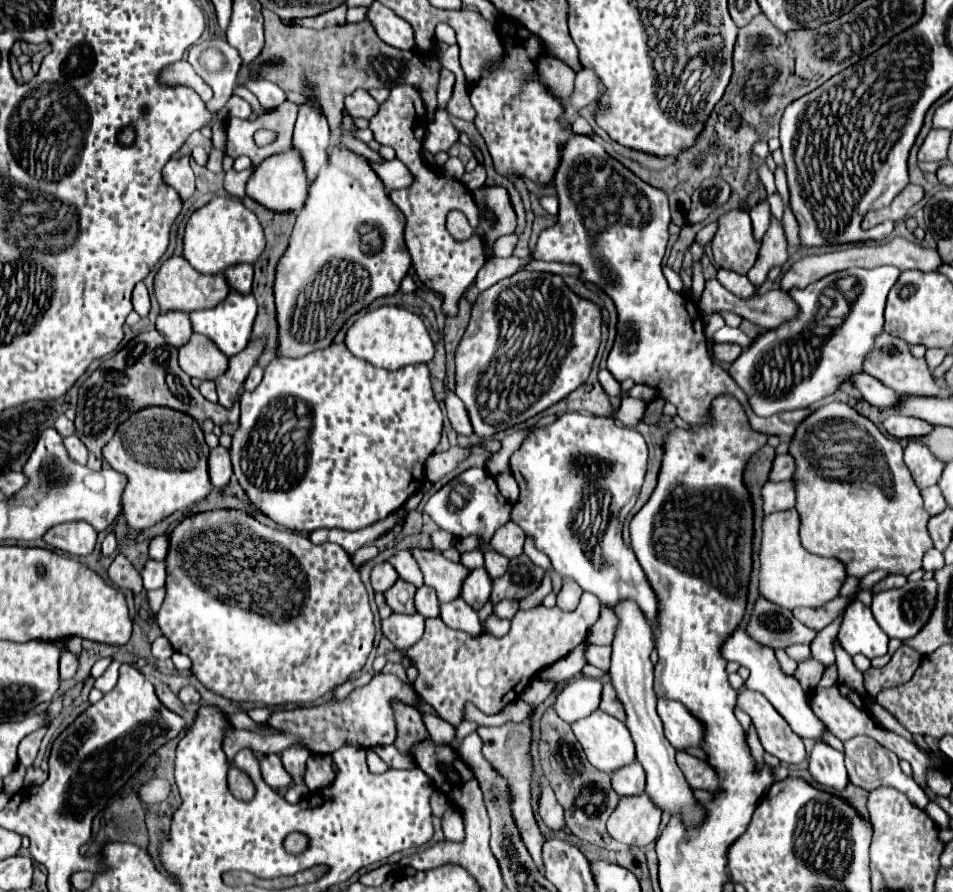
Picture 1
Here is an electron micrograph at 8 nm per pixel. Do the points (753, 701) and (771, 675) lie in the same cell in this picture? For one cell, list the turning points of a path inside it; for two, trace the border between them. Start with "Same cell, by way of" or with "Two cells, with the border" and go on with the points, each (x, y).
Two cells, with the border (747, 689), (761, 692), (770, 701), (770, 704), (776, 708), (777, 713), (784, 717), (784, 720), (788, 722), (792, 730), (803, 739)

